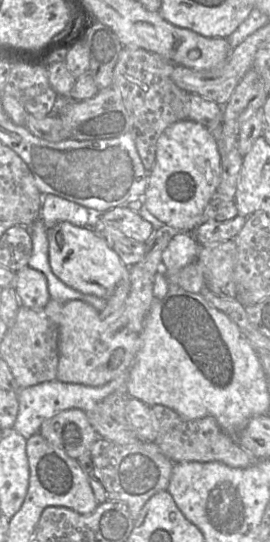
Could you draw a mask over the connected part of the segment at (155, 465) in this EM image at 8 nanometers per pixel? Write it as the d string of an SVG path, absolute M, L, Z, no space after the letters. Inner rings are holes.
M98 438L90 448L93 464L93 477L105 490L107 500L116 500L128 505L136 519L145 503L156 493L166 491L174 466L153 442L141 441L131 445L119 445Z

